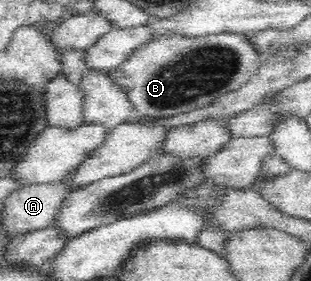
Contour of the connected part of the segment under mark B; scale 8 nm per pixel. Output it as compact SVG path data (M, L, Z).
M245 34L159 36L133 49L133 53L129 53L129 57L125 57L125 61L108 75L129 98L134 116L159 119L201 109L215 97L243 87L258 73L263 60L245 40Z

